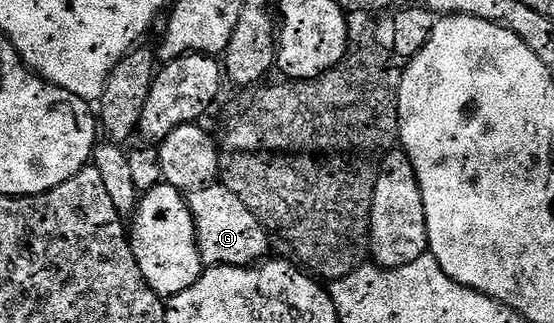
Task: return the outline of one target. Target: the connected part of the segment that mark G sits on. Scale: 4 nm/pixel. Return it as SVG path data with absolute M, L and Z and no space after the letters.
M211 183L200 185L189 194L190 214L196 227L198 250L207 266L253 266L270 249L270 237L261 219L226 185Z

